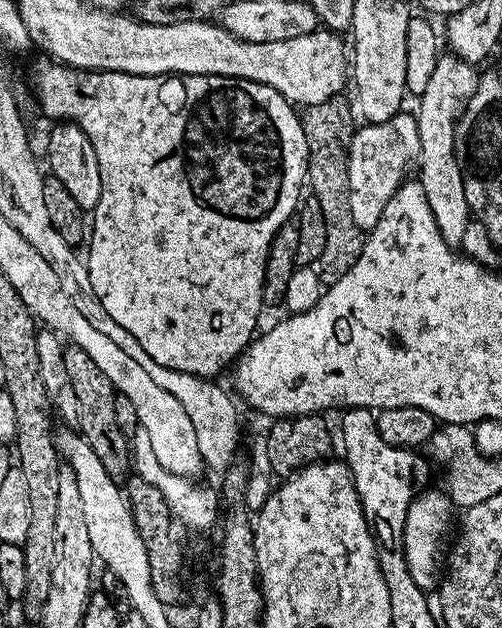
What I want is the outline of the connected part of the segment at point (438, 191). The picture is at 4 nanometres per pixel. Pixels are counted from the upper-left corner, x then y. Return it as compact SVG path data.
M440 53L437 60L437 68L433 68L433 77L429 80L425 92L418 95L419 110L417 109L417 128L421 136L421 152L417 163L417 180L421 188L425 188L425 200L429 200L429 212L433 212L433 220L437 222L437 228L441 236L452 248L458 247L465 236L467 223L472 221L473 215L469 204L465 200L465 184L461 176L459 161L455 155L455 124L459 121L459 115L463 113L463 107L473 96L473 92L479 83L479 74L472 63L461 60L453 53Z

